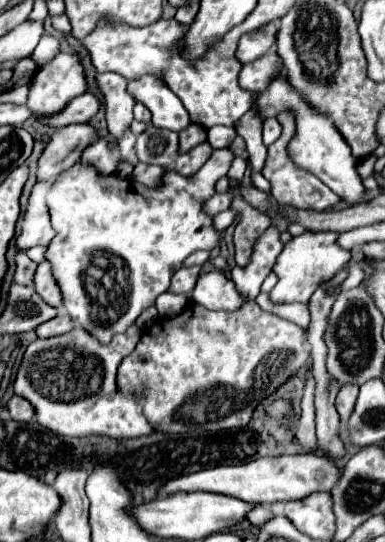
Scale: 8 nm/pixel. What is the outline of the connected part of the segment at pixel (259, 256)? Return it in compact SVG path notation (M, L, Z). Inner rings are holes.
M271 224L265 234L261 234L253 246L253 254L247 266L235 266L231 270L231 280L237 290L247 296L247 300L255 300L263 280L271 274L277 256L283 250L283 242L279 238L279 228Z

